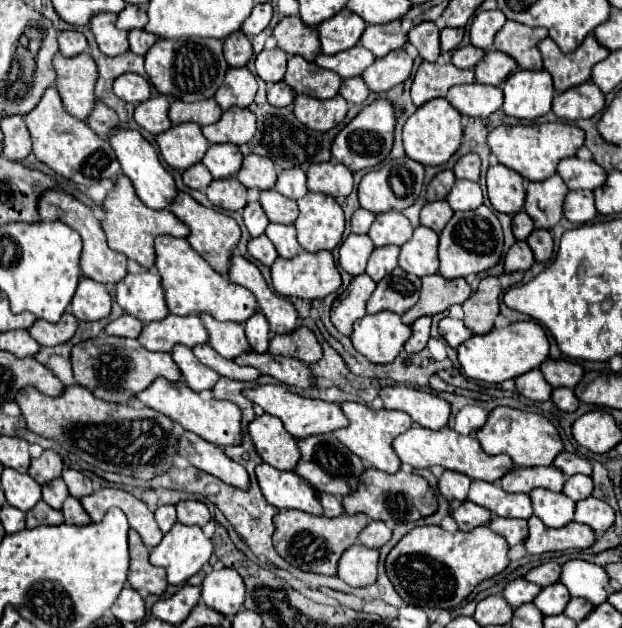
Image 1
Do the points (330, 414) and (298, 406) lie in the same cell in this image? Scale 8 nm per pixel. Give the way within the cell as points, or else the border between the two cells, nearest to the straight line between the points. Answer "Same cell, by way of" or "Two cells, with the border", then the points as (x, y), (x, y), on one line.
Same cell, by way of (312, 415)

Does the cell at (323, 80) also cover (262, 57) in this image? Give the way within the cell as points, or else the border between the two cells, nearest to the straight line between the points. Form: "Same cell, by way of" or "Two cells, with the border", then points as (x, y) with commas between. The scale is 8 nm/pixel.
Two cells, with the border (283, 80), (284, 75), (287, 71), (287, 62), (290, 57)

